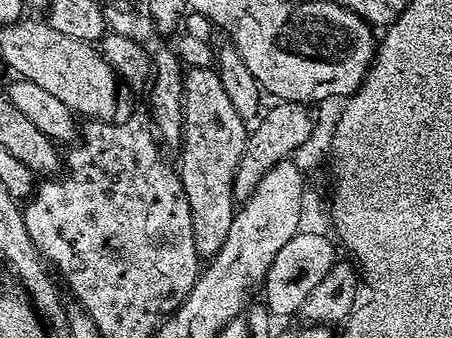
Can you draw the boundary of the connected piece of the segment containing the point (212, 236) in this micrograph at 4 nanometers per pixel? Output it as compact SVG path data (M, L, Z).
M187 69L182 84L182 163L177 163L176 169L188 196L188 208L192 208L192 232L199 259L214 258L228 236L228 228L232 228L236 209L234 177L247 137L247 123L236 112L236 104L228 100L217 69Z

